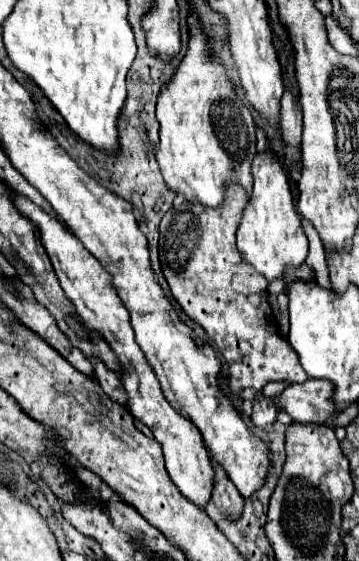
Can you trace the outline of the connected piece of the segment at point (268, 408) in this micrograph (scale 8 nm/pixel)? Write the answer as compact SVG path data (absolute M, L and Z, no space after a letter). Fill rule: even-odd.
M256 395L254 399L254 409L252 409L252 423L260 429L266 429L270 423L276 421L278 409L272 399L266 399L262 395Z

